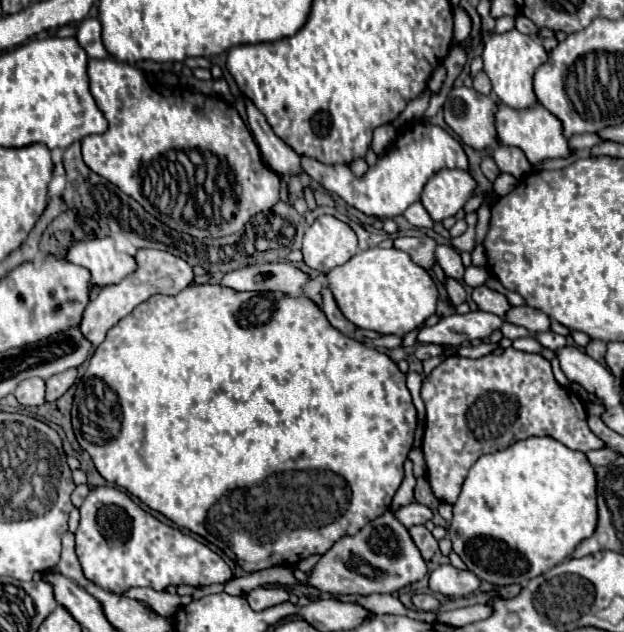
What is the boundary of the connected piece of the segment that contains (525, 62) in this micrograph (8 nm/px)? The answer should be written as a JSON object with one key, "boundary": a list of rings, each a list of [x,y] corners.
{"boundary":[[[516,29],[502,33],[502,35],[494,33],[484,45],[482,59],[484,59],[484,73],[492,81],[492,91],[498,95],[498,99],[504,105],[514,107],[514,109],[526,109],[536,103],[532,77],[534,77],[534,71],[542,63],[548,61],[548,53],[544,51],[544,47],[536,39],[532,39],[530,35],[524,35]]]}

